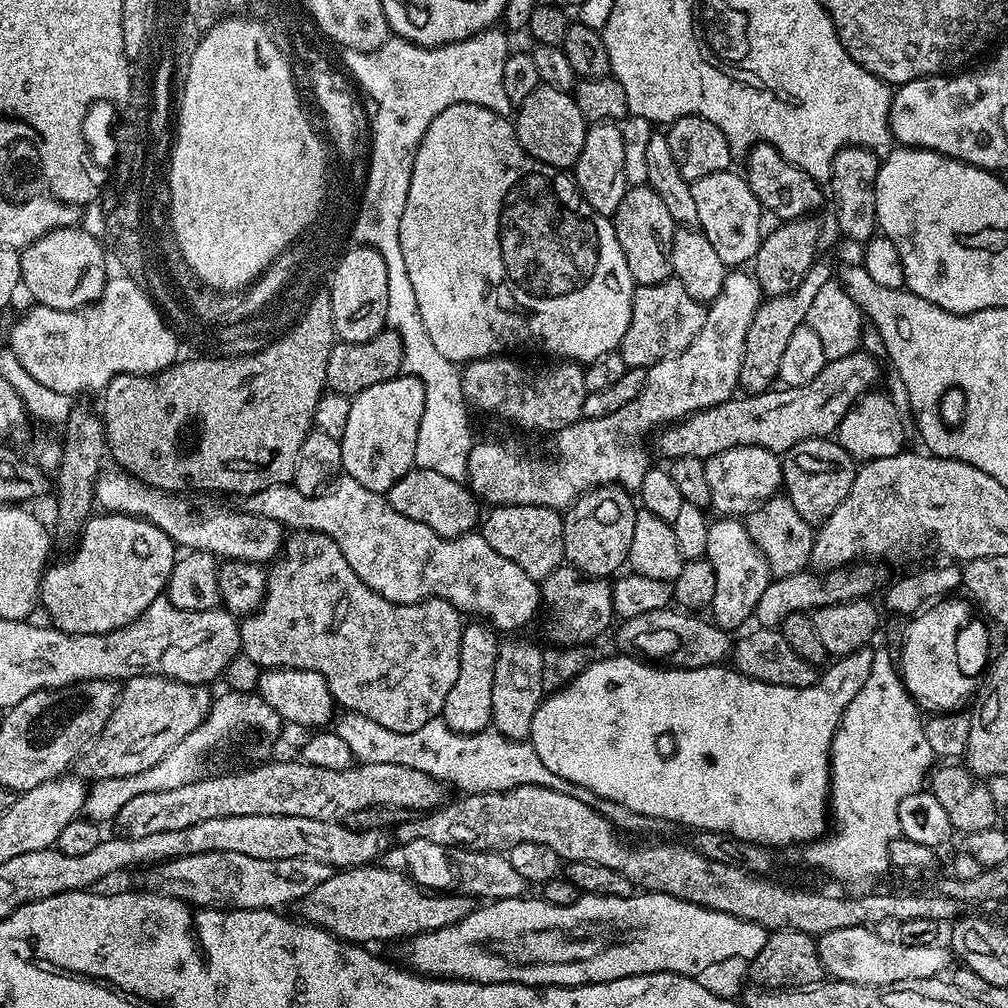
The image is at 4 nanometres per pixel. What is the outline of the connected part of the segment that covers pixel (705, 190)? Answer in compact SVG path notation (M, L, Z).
M736 170L706 174L706 178L692 184L696 205L699 208L697 216L699 227L710 238L714 250L722 258L726 266L744 266L755 257L760 248L762 231L760 232L760 212L762 205L754 190L743 175Z

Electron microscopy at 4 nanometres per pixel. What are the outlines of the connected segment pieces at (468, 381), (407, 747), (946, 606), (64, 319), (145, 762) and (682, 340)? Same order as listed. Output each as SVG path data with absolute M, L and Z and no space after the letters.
M493 354L478 360L469 360L463 365L464 399L473 409L489 408L496 416L517 424L520 428L541 428L551 433L573 424L584 416L584 399L588 397L584 369L579 363L567 358L557 359L552 364L523 364L520 360L511 360L508 354Z
M345 711L334 724L338 733L361 763L394 762L422 770L441 782L456 784L463 793L508 791L518 785L542 785L571 791L572 785L560 775L554 774L538 757L531 741L514 740L495 728L487 728L472 734L452 731L440 718L431 720L417 731L388 730L381 723L364 715Z
M948 598L945 600L939 600L935 601L934 603L930 604L928 607L925 607L920 613L917 613L916 616L914 616L907 625L907 628L905 629L905 637L904 637L904 646L903 650L900 655L900 673L902 681L904 682L905 687L911 693L915 699L918 699L919 701L926 700L930 702L932 705L936 706L938 710L952 710L956 707L959 707L962 703L971 693L972 695L975 693L975 690L978 686L979 678L985 673L985 670L987 669L987 666L990 662L990 657L992 654L992 649L990 650L990 636L986 632L980 633L977 638L974 638L971 640L970 644L966 644L964 646L960 646L960 634L963 632L966 624L963 621L967 618L968 612L964 605L961 604L958 600L952 600L956 598Z
M120 274L120 276L113 275L108 281L104 283L100 297L92 304L86 304L81 308L74 308L72 310L56 310L53 307L48 307L42 304L31 305L32 308L28 309L14 324L10 330L10 342L8 348L16 354L16 358L20 360L20 364L25 368L35 380L41 382L44 386L51 388L51 390L61 392L63 395L75 397L76 392L96 388L102 390L114 377L120 372L143 372L145 374L155 374L164 368L169 368L172 364L176 363L178 353L176 353L176 340L178 336L175 331L170 327L167 319L162 315L160 308L157 307L156 302L148 294L141 285L136 285L135 279L131 275Z
M132 676L123 681L116 698L116 705L104 729L78 761L79 775L92 782L106 778L119 778L123 775L135 774L140 770L147 770L155 763L162 762L162 758L174 746L178 746L178 742L186 737L186 734L207 718L214 699L213 693L210 694L208 691L207 687L183 684L181 680L174 680L170 676Z
M675 278L659 280L656 284L639 285L632 293L632 313L630 326L626 326L619 351L628 369L649 369L658 361L680 352L702 330L706 308L694 299Z

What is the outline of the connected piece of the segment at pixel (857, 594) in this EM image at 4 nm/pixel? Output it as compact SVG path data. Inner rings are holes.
M860 568L854 569L853 572L844 571L848 570L832 570L824 575L805 570L773 579L772 583L766 586L762 598L758 598L755 623L765 628L776 628L788 614L794 614L795 611L815 610L823 608L826 604L839 604L841 600L867 597L868 591L872 588L871 578ZM815 574L820 576L815 576Z

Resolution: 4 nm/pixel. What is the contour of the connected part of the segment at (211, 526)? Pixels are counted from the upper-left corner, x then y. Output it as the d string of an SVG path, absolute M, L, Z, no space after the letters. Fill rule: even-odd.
M125 470L101 471L96 477L95 503L108 514L138 516L158 526L184 550L197 549L212 553L217 558L268 562L281 551L286 540L286 528L279 520L264 515L263 511L239 512L236 508L200 508L192 512L191 504L180 494L145 484Z

